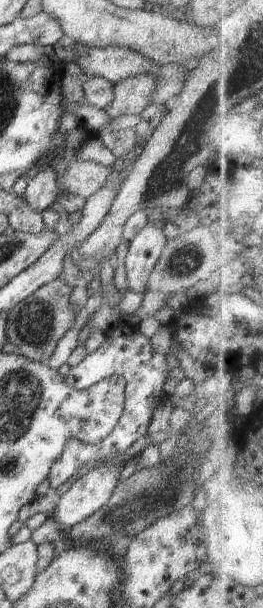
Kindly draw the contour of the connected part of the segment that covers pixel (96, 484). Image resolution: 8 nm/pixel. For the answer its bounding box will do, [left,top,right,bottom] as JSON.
[52,465,121,531]

